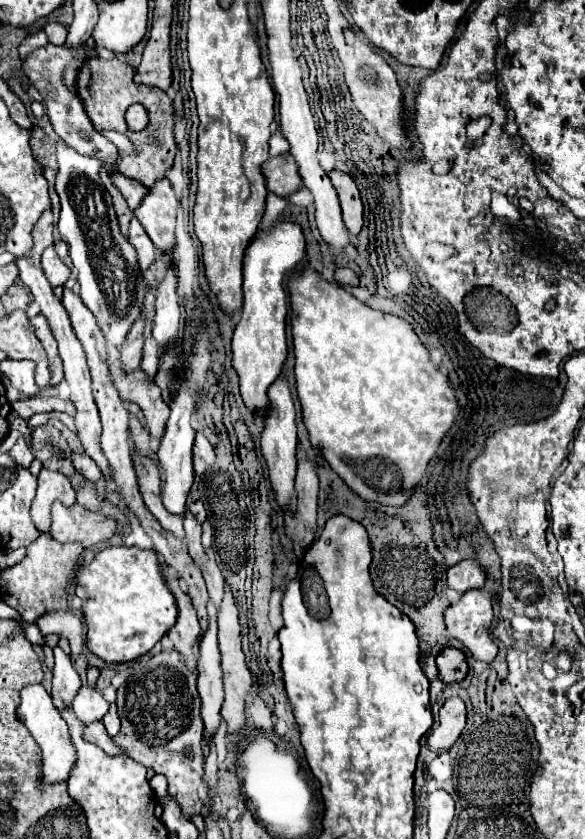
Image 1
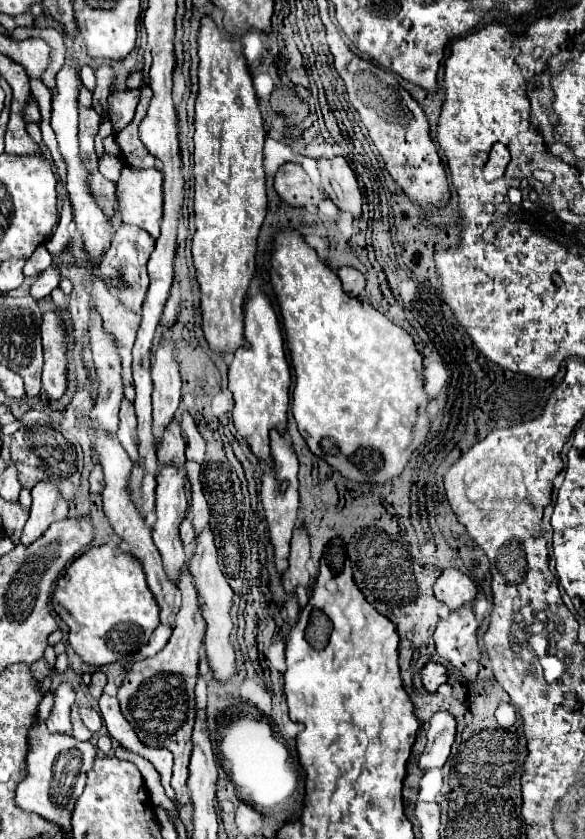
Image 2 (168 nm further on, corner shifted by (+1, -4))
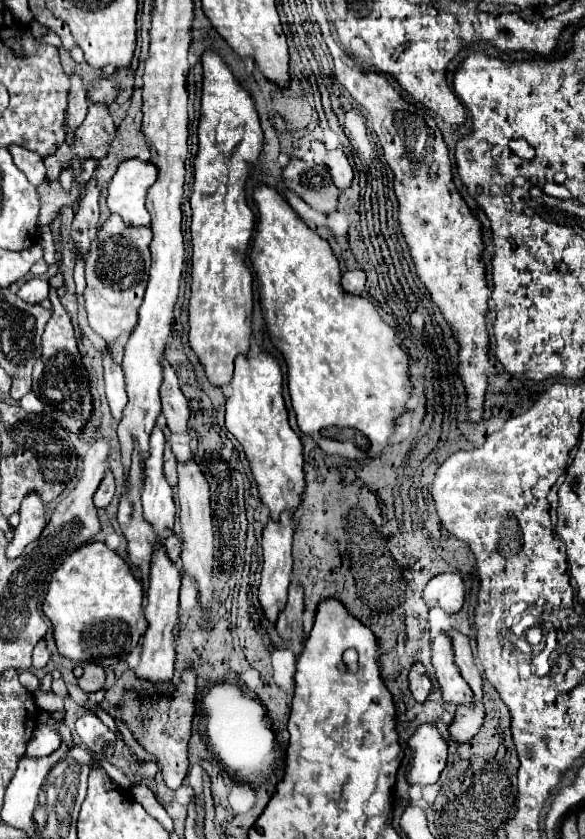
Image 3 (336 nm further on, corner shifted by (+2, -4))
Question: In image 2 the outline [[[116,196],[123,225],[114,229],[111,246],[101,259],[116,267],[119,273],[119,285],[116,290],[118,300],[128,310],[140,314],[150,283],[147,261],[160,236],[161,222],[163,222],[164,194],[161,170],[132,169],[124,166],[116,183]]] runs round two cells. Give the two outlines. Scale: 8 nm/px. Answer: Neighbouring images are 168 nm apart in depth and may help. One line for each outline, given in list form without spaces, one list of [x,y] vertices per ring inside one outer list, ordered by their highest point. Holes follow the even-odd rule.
[[[124,166],[119,181],[116,183],[116,196],[118,208],[123,224],[140,227],[147,231],[148,236],[158,239],[160,236],[161,222],[163,222],[163,175],[161,170],[132,169]]]
[[[123,224],[119,228],[114,229],[113,234],[114,237],[111,246],[108,247],[107,252],[105,252],[101,259],[116,267],[119,273],[119,285],[116,290],[118,300],[128,310],[133,310],[133,312],[140,314],[150,283],[146,267],[147,261],[152,249],[154,249],[156,239],[148,236],[147,231],[144,231],[144,229],[127,224]]]

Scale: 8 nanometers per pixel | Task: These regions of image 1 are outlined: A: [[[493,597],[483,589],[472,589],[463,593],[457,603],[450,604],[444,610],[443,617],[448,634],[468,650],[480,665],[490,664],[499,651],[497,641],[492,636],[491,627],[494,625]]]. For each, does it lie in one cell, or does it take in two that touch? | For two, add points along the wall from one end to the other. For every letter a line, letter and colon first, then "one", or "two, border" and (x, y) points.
A: one

